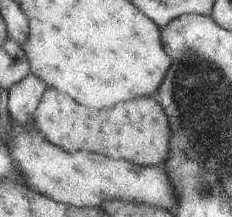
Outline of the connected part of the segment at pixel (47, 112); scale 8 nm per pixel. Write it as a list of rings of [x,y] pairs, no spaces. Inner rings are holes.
[[[46,87],[42,102],[32,118],[44,138],[67,153],[74,154],[78,150],[96,152],[140,164],[141,167],[151,167],[168,158],[168,122],[160,104],[152,98],[134,98],[106,110],[88,110],[78,106],[68,93]]]

